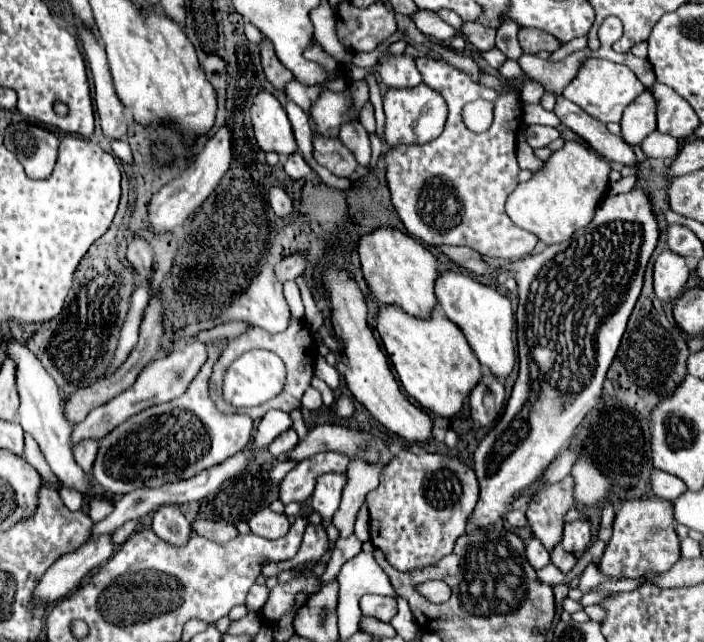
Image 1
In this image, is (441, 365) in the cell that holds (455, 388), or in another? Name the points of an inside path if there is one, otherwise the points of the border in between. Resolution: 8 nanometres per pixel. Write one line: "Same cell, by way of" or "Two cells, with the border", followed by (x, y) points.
Same cell, by way of (445, 377)

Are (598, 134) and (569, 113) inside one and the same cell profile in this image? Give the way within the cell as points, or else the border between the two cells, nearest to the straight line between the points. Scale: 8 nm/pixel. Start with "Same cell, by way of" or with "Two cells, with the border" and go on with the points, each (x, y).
Same cell, by way of (585, 130)

